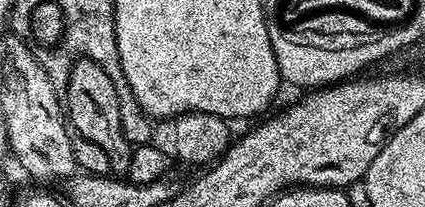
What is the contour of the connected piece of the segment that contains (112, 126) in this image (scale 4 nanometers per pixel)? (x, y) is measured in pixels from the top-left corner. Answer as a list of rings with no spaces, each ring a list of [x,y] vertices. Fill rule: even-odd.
[[[90,57],[74,60],[73,66],[69,68],[69,82],[63,91],[63,108],[74,134],[89,129],[90,139],[105,145],[105,157],[109,160],[108,172],[113,175],[128,174],[134,146],[129,144],[121,131],[119,95],[111,75],[107,75],[107,71],[103,71],[103,67]]]

